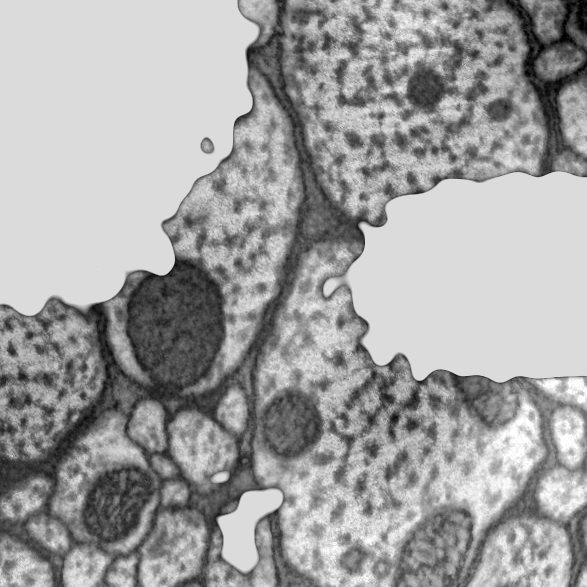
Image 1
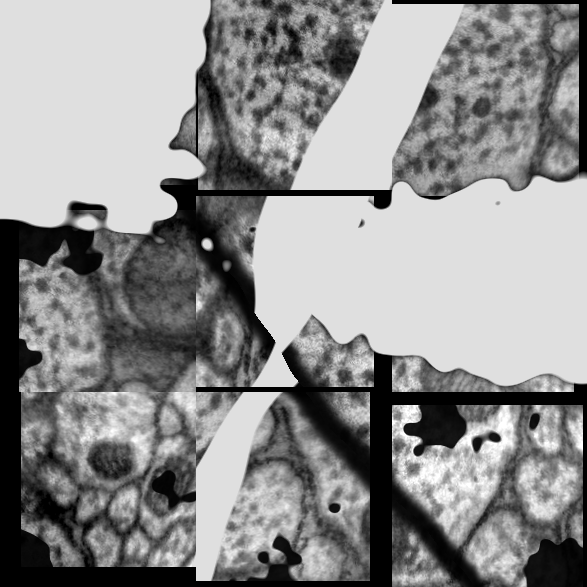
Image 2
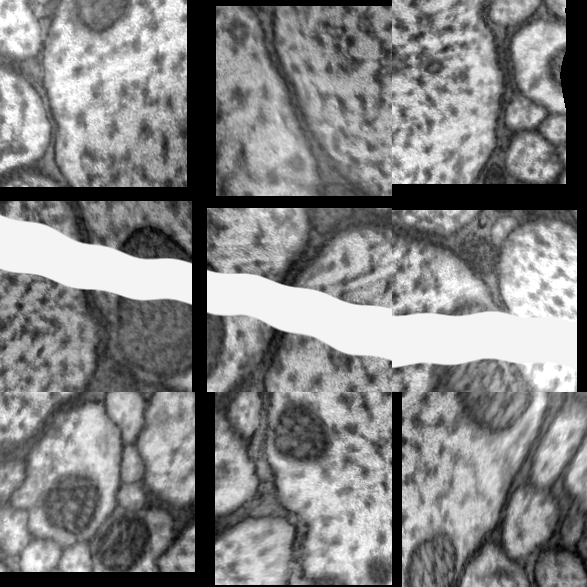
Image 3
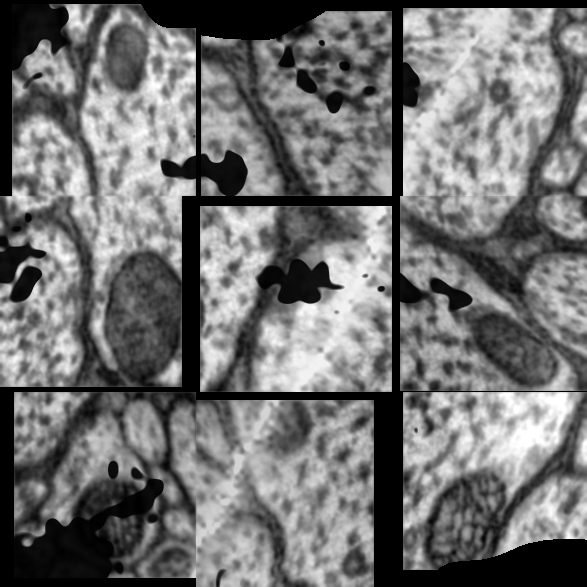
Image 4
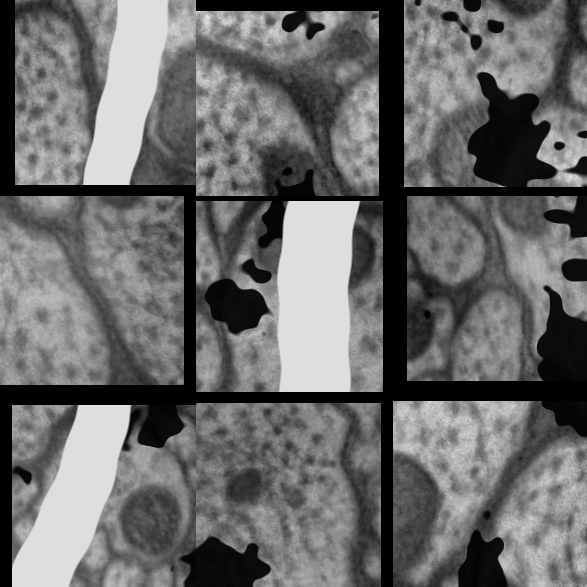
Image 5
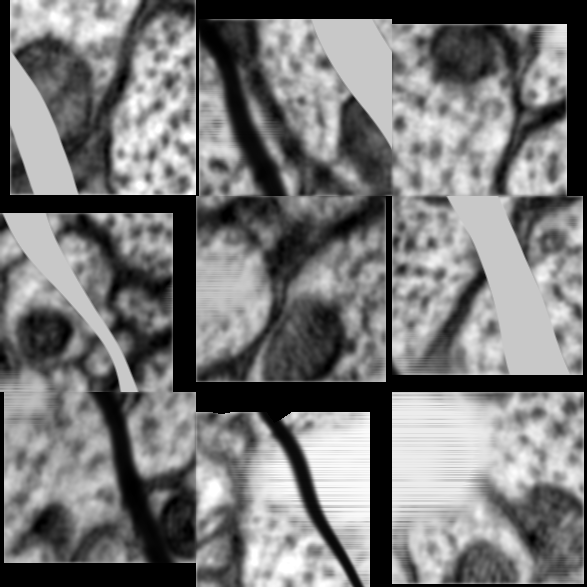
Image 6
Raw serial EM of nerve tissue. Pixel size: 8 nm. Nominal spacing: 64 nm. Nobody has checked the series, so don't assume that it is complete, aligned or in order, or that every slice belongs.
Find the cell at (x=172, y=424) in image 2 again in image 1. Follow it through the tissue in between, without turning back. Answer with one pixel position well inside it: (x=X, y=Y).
(x=168, y=470)

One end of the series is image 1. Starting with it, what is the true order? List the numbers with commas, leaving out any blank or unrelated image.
1, 4, 5, 3, 6, 2

